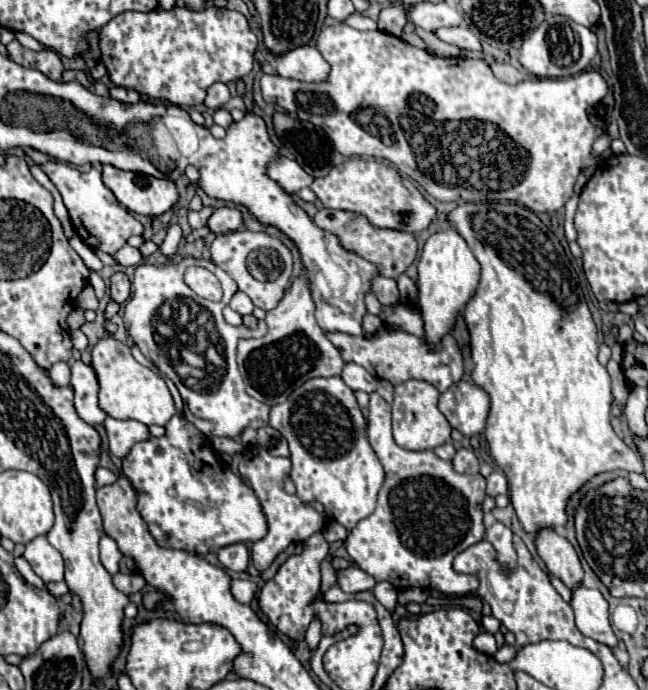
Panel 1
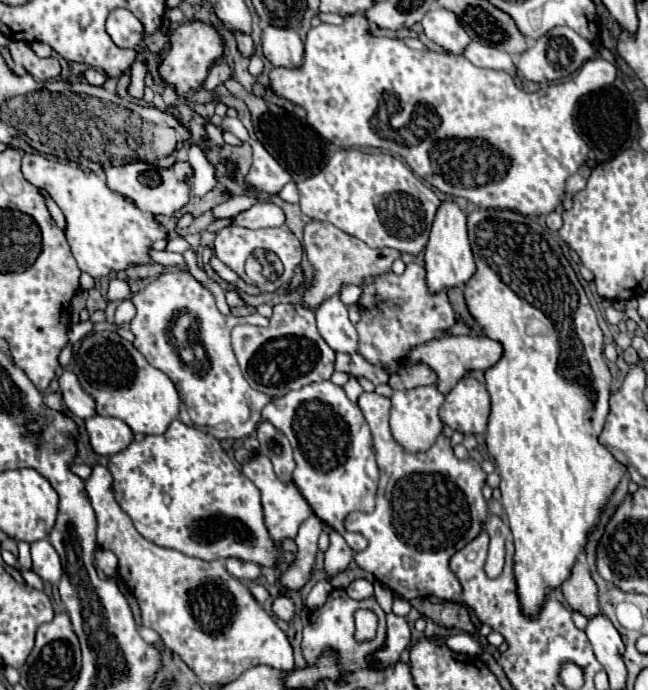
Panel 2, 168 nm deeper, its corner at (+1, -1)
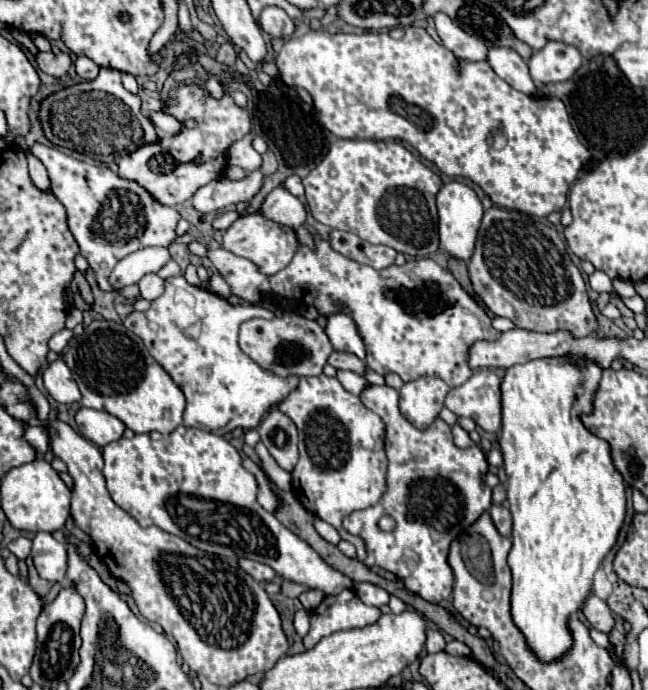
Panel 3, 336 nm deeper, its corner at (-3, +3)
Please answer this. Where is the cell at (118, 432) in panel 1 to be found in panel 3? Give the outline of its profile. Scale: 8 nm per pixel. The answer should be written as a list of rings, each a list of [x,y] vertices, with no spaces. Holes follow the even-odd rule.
[[[79,408],[75,414],[75,422],[81,436],[91,440],[99,448],[121,438],[125,430],[125,424],[119,418],[111,416],[105,410],[93,410],[93,408]]]

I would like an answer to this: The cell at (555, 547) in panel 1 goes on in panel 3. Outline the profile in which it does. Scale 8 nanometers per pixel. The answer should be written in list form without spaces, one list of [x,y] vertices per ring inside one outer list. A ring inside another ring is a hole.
[[[591,594],[587,598],[587,602],[583,606],[583,614],[589,620],[589,624],[599,632],[609,634],[615,626],[615,620],[613,620],[613,614],[611,614],[609,606],[601,598],[597,598],[595,594]]]

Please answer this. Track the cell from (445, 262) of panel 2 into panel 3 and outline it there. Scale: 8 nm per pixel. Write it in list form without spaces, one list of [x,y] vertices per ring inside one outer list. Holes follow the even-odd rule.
[[[457,180],[447,182],[439,192],[437,192],[437,210],[439,210],[439,236],[441,236],[441,248],[455,258],[469,260],[475,248],[475,238],[477,230],[481,226],[483,218],[483,204],[477,196],[477,192]]]

